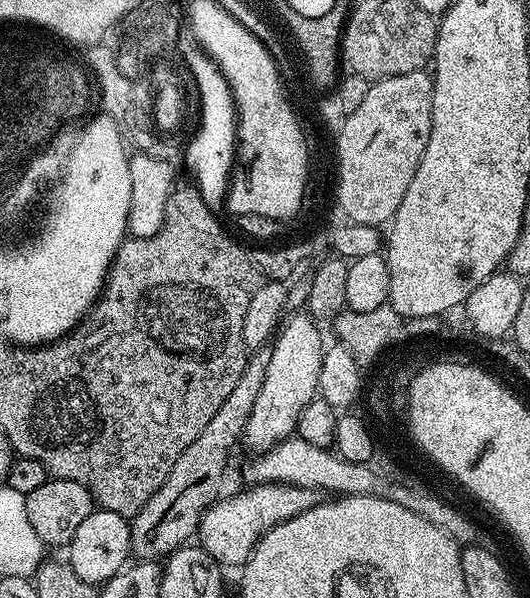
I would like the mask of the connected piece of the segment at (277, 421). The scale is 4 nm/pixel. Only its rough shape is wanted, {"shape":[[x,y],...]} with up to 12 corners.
{"shape":[[292,314],[272,340],[244,442],[271,449],[319,393],[319,323]]}

